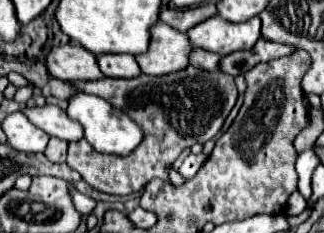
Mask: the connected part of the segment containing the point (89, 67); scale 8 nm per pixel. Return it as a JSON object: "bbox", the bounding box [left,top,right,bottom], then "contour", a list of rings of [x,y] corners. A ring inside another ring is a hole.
{"bbox":[45,43,103,81],"contour":[[[75,43],[53,47],[47,55],[45,65],[47,65],[47,71],[51,73],[51,77],[63,79],[63,81],[103,79],[103,73],[97,67],[95,55]]]}

